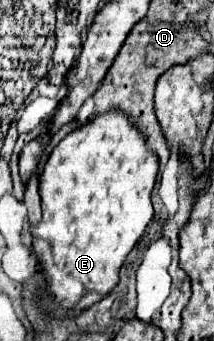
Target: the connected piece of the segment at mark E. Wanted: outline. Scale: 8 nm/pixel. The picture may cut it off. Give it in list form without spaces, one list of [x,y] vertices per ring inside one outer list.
[[[106,112],[94,120],[90,120],[88,124],[76,128],[74,132],[70,132],[50,154],[46,166],[44,166],[44,172],[40,176],[40,206],[42,206],[42,218],[38,224],[34,224],[30,228],[32,232],[32,250],[34,250],[34,256],[40,264],[40,272],[44,272],[46,276],[46,288],[42,288],[42,294],[44,298],[40,300],[40,308],[44,314],[48,316],[54,316],[58,320],[64,320],[64,318],[72,318],[72,316],[80,316],[86,308],[90,308],[92,304],[100,302],[102,298],[106,298],[114,286],[120,282],[120,268],[126,260],[126,256],[130,254],[130,250],[136,246],[136,242],[140,240],[140,236],[144,234],[148,222],[152,220],[154,216],[154,210],[152,210],[152,200],[150,200],[150,194],[152,194],[152,188],[154,188],[154,182],[156,182],[156,176],[158,176],[158,160],[156,156],[148,150],[146,146],[146,140],[140,136],[140,132],[136,130],[136,126],[132,126],[132,122],[122,114],[122,112]]]

